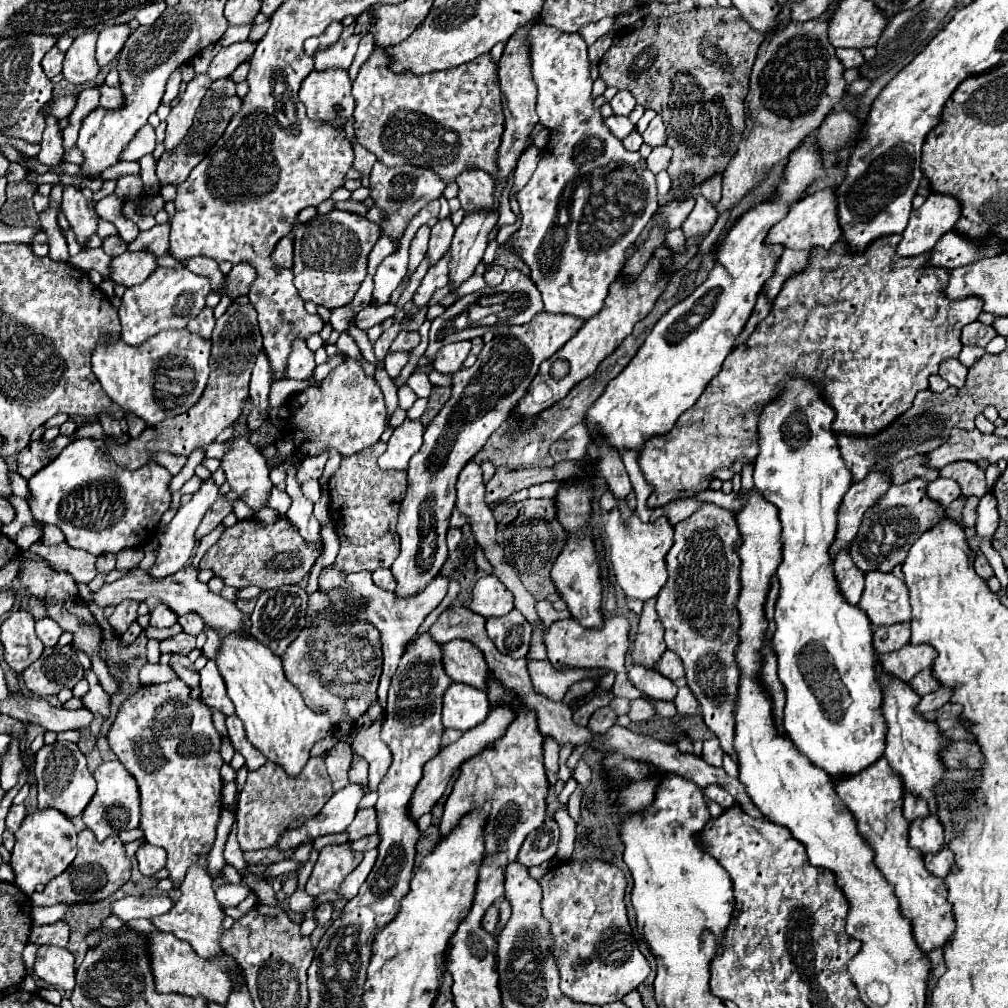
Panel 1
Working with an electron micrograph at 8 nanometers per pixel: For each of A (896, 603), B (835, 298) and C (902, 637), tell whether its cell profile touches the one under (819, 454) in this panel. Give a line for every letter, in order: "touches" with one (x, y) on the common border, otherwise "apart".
A: touches (866, 614)
B: touches (780, 392)
C: touches (872, 641)

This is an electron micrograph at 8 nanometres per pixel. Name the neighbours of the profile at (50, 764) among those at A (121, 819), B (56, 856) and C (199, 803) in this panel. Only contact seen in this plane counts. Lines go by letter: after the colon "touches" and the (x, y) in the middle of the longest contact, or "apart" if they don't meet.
A: touches (93, 794)
B: touches (56, 809)
C: apart

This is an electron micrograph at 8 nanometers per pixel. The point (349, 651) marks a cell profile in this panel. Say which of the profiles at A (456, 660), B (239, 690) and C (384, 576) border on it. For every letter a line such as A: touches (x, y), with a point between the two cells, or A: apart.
A: apart
B: touches (303, 697)
C: apart

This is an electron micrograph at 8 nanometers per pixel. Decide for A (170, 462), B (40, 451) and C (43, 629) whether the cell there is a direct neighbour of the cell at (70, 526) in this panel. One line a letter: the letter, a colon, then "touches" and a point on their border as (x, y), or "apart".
A: touches (164, 467)
B: touches (50, 461)
C: apart

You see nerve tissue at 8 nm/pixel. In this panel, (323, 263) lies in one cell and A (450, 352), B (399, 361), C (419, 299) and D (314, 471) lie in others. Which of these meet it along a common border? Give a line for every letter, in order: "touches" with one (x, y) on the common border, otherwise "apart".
A: apart
B: apart
C: apart
D: apart

